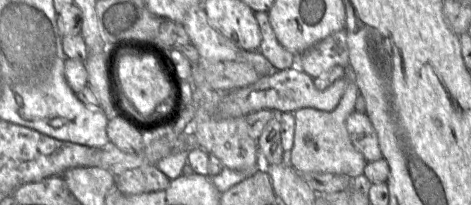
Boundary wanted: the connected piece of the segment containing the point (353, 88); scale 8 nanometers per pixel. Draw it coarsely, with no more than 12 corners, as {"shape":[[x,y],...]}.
{"shape":[[351,67],[332,111],[294,112],[289,164],[350,178],[367,161],[346,128],[360,95]]}

